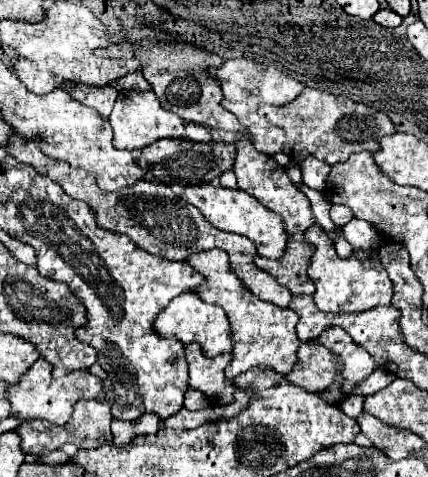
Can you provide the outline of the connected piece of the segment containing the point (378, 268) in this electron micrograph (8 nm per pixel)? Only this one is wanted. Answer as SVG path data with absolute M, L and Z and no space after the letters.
M314 223L304 231L304 241L316 247L314 259L310 263L308 275L316 285L314 303L322 311L344 313L346 309L372 309L378 305L390 305L392 301L392 283L388 279L386 269L378 259L378 247L372 249L354 249L348 259L338 257L332 239L328 233Z

